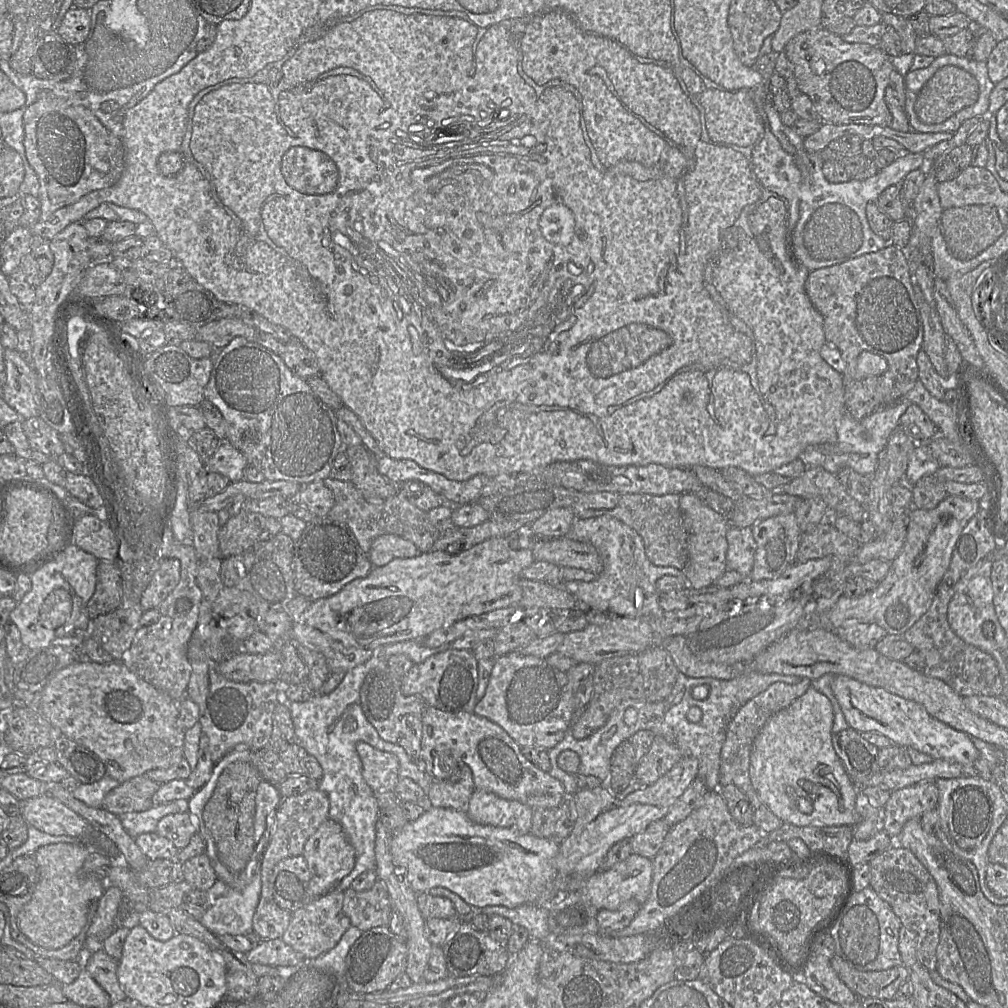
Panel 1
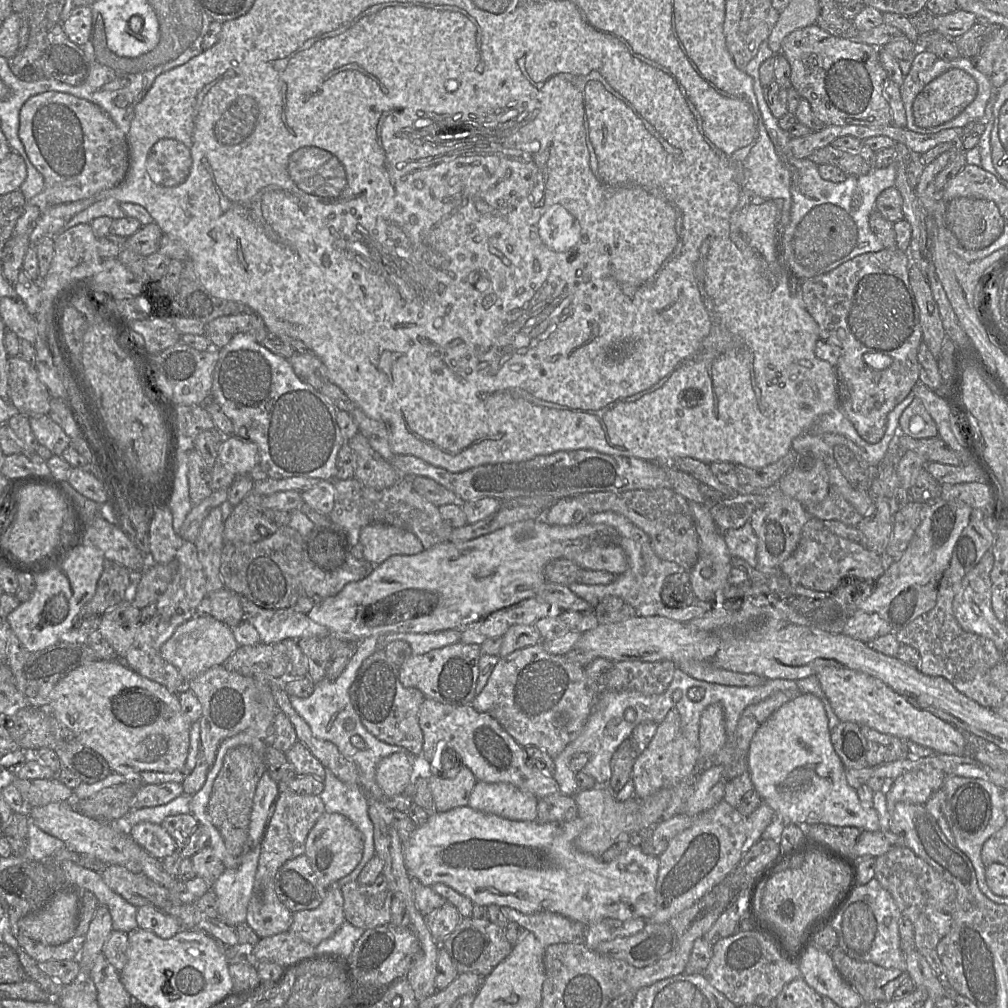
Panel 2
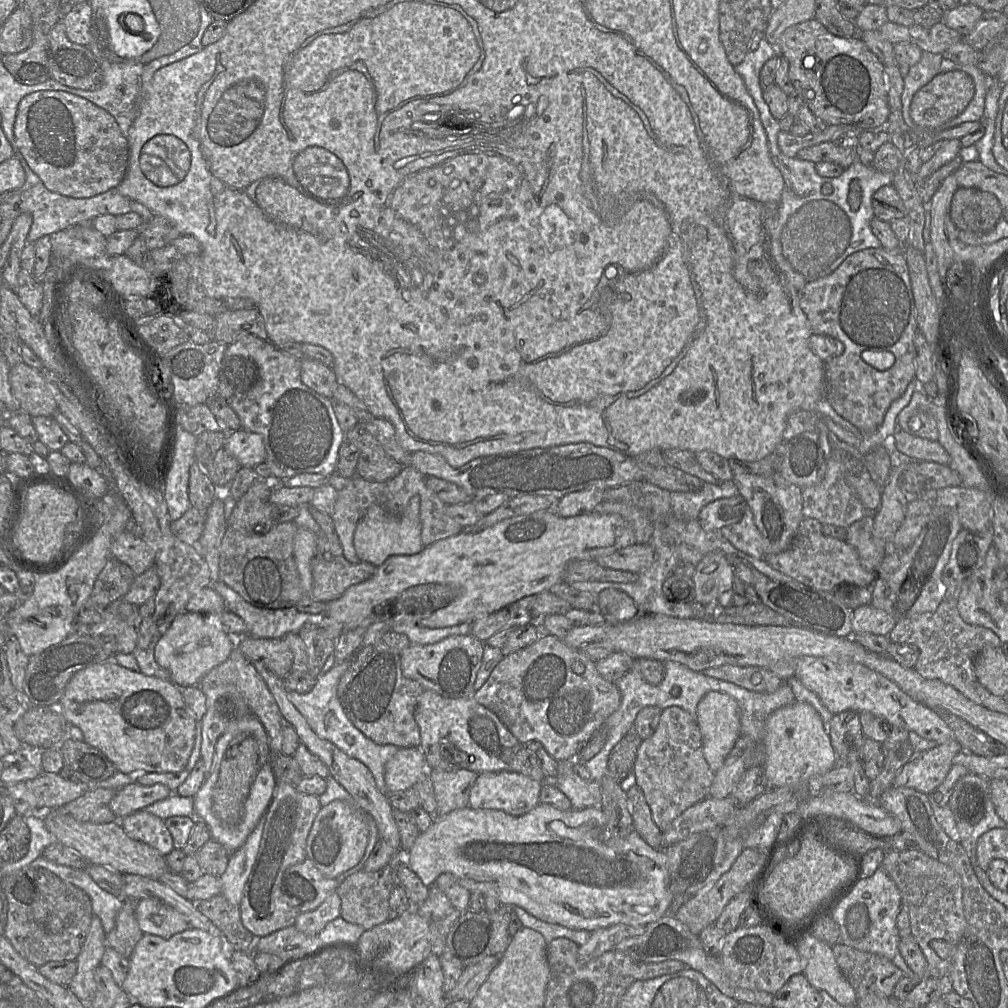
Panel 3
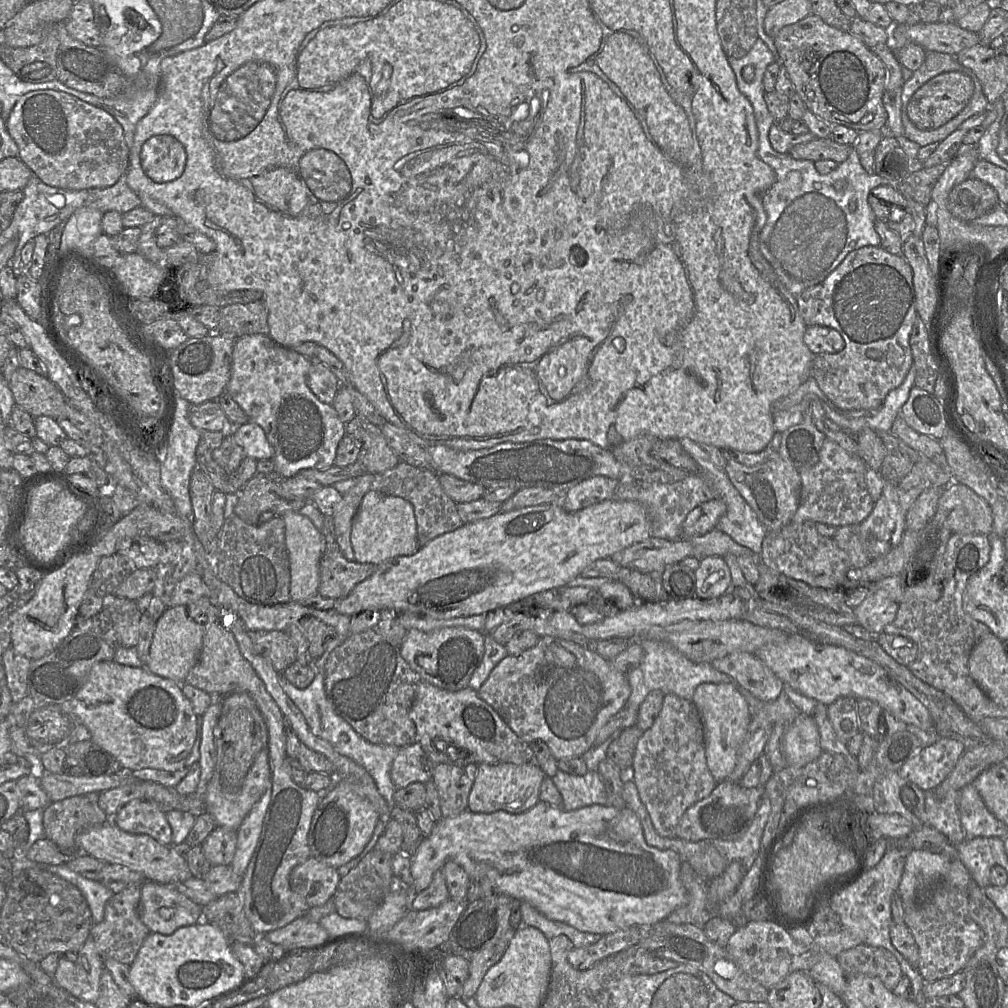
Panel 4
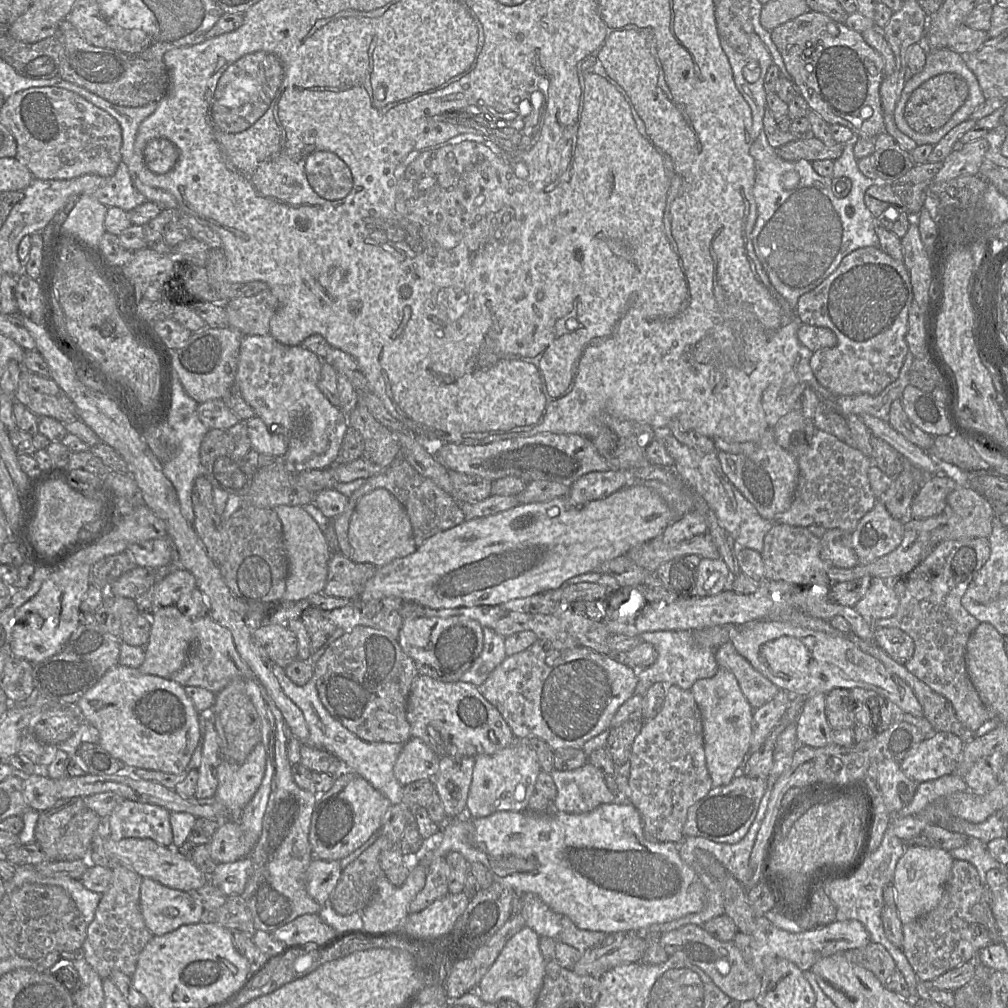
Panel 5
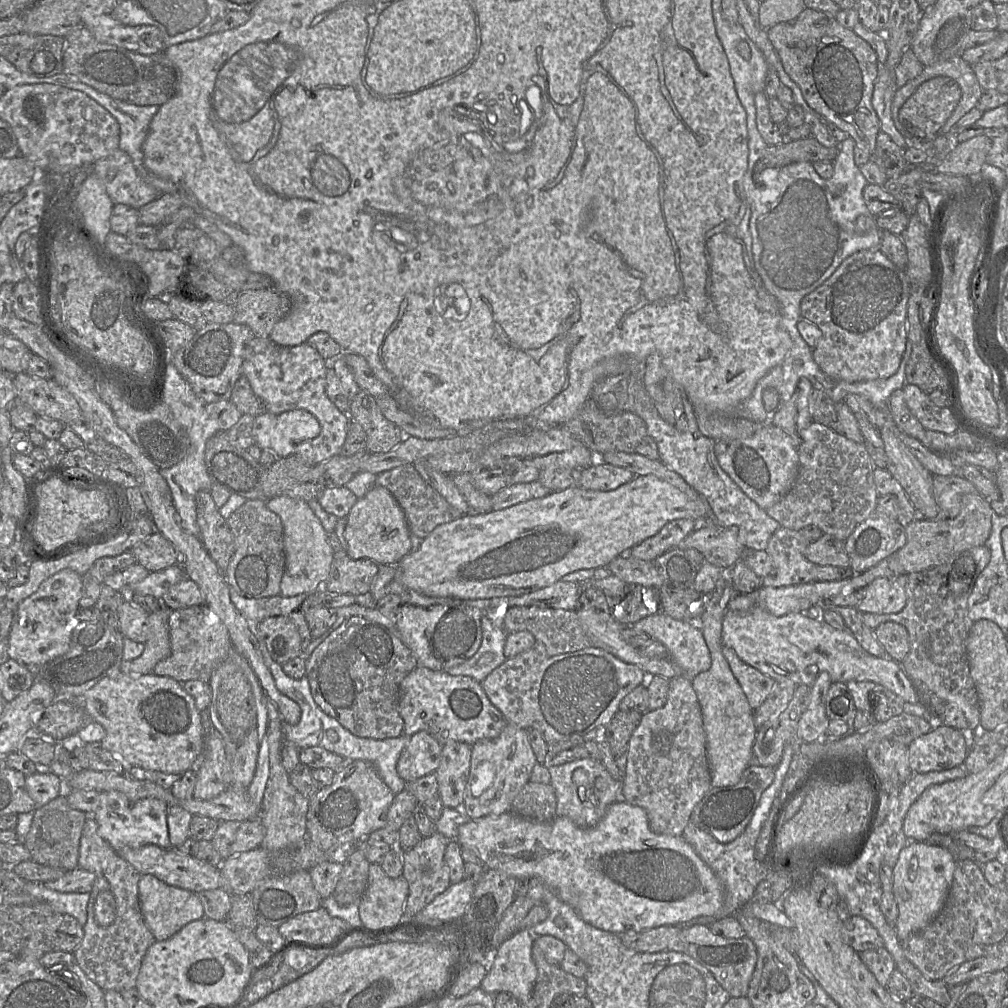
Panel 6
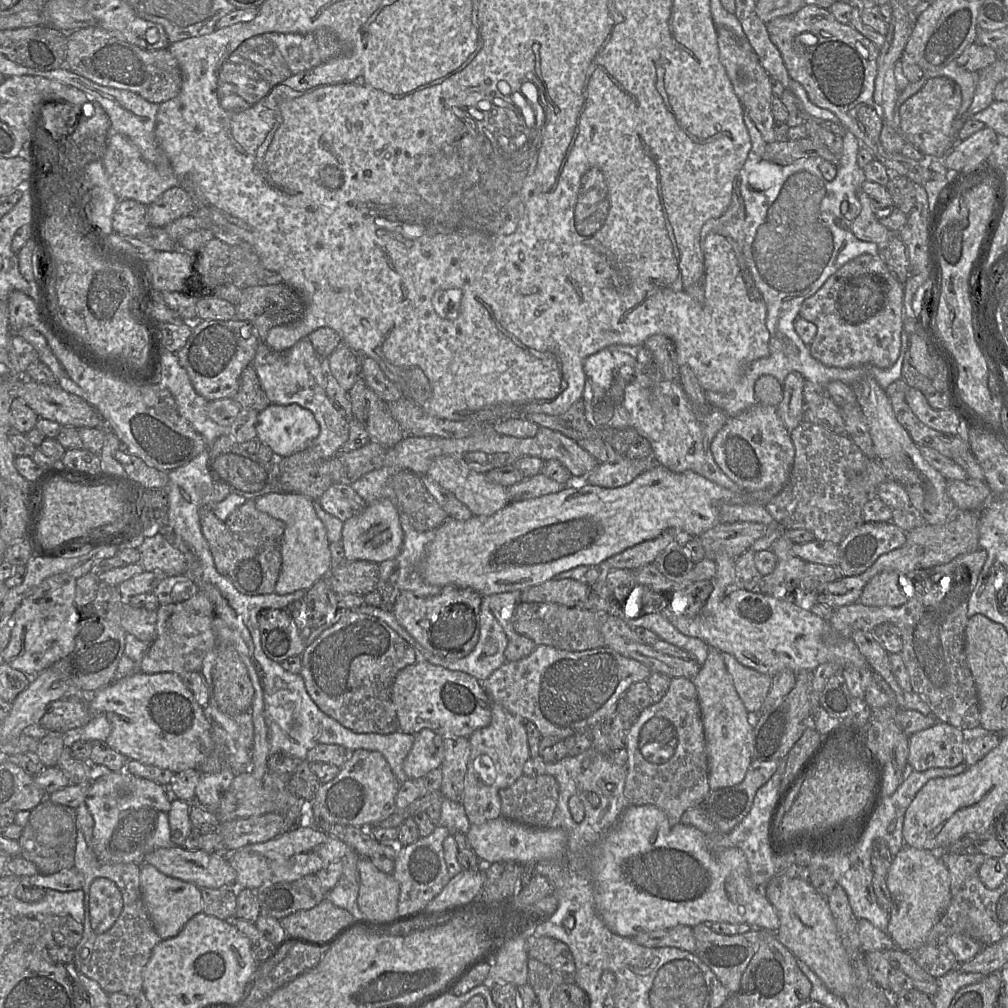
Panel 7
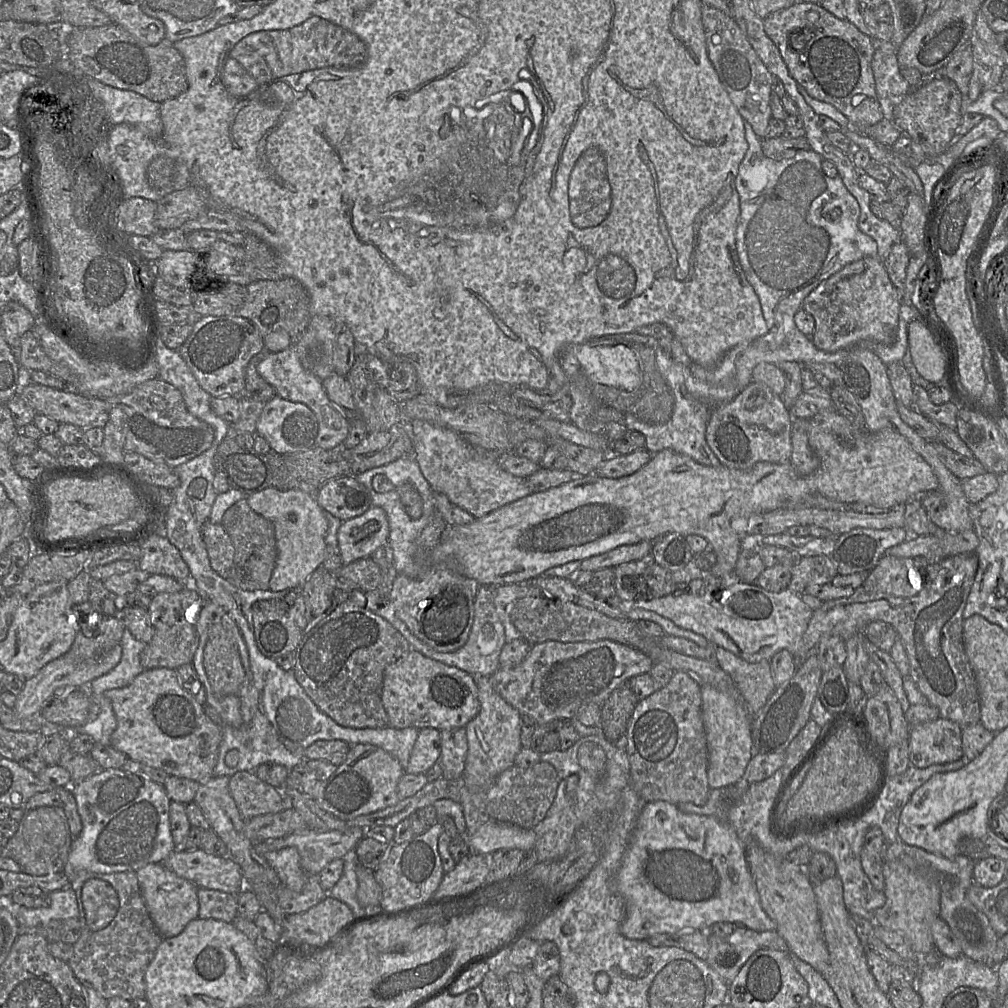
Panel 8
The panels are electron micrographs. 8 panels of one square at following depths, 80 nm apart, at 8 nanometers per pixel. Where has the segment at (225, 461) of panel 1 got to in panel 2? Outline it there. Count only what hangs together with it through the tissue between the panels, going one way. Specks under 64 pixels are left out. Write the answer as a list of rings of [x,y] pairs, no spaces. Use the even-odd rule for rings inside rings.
[[[229,435],[219,446],[217,461],[236,476],[248,475],[259,463],[258,447],[254,442]]]

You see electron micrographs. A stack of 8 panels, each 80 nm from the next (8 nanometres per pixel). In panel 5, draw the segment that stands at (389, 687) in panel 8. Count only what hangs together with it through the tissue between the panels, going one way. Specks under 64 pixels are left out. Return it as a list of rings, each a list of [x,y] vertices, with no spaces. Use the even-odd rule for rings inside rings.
[[[419,674],[411,685],[406,717],[410,724],[411,736],[420,738],[439,758],[448,756],[445,748],[458,745],[467,745],[467,756],[492,755],[510,746],[516,740],[497,708],[483,697],[475,685],[461,680],[442,682]]]

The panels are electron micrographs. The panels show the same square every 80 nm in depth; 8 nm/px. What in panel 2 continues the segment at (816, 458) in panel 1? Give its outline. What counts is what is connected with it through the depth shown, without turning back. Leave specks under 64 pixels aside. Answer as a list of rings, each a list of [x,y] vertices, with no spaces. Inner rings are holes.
[[[911,391],[909,395],[898,404],[887,417],[886,430],[878,443],[870,444],[866,442],[857,432],[851,421],[843,414],[840,408],[835,408],[828,414],[821,416],[809,429],[792,442],[792,449],[797,453],[812,453],[816,457],[821,458],[826,466],[837,466],[833,457],[833,446],[843,445],[848,447],[856,456],[860,456],[862,461],[870,468],[877,468],[884,456],[886,455],[889,444],[894,436],[901,435],[899,419],[903,411],[914,400],[914,393]]]

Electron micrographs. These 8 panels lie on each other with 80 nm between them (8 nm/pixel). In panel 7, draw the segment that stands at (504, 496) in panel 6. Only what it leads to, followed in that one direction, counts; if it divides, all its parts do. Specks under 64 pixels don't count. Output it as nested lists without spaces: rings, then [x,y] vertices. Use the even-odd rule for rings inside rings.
[[[540,473],[510,486],[507,488],[507,493],[509,501],[512,503],[556,493],[565,488],[567,488],[567,484],[559,483]]]

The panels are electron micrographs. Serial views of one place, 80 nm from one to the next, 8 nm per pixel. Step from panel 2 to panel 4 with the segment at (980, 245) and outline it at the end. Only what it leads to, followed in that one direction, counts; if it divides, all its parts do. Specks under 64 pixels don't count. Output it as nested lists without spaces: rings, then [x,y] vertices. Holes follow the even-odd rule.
[[[971,177],[954,186],[947,198],[951,214],[966,222],[989,213],[999,203],[996,191],[989,184]]]

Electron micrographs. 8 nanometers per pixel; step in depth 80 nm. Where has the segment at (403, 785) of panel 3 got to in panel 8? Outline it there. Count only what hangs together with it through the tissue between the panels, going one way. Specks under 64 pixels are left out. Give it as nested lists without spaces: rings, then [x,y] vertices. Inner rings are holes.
[[[424,728],[419,734],[410,755],[405,773],[425,774],[441,756],[441,733],[435,728]]]

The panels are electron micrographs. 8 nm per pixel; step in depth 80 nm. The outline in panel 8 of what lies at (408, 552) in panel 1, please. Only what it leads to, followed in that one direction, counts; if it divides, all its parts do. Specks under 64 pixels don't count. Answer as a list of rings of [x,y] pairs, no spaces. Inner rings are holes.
[[[370,507],[364,514],[342,522],[338,547],[343,566],[358,559],[372,557],[382,545],[389,542],[389,522],[384,509]]]

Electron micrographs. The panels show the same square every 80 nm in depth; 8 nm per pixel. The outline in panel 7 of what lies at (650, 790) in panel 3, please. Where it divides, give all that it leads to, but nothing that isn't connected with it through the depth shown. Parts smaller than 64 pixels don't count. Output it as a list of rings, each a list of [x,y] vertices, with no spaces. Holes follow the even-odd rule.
[[[683,677],[672,678],[664,697],[640,711],[626,736],[627,775],[624,795],[628,805],[654,805],[667,816],[671,825],[681,823],[683,813],[700,806],[710,792],[705,737],[694,684]]]

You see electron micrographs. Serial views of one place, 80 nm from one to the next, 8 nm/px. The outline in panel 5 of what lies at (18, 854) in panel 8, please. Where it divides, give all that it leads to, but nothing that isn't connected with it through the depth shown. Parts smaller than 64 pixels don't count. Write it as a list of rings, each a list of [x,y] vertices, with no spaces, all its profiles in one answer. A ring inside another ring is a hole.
[[[82,797],[59,799],[51,808],[39,812],[35,827],[35,842],[48,861],[87,859],[94,837],[102,832],[103,819],[89,809]]]

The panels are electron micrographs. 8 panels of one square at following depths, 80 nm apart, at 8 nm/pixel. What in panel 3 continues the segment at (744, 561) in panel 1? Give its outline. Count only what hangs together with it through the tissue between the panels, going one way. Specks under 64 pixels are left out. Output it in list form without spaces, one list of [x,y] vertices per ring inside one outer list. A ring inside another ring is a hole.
[[[748,505],[739,522],[724,526],[719,532],[736,549],[757,559],[764,558],[763,539]]]

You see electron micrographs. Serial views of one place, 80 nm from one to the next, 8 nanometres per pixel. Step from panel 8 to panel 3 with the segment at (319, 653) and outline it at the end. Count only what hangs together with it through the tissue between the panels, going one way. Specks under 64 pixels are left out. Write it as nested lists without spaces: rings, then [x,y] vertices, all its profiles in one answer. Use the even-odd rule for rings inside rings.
[[[384,641],[361,646],[349,659],[349,667],[337,686],[338,699],[351,723],[375,743],[399,748],[420,746],[415,708],[423,691],[420,683],[403,675],[401,654]]]

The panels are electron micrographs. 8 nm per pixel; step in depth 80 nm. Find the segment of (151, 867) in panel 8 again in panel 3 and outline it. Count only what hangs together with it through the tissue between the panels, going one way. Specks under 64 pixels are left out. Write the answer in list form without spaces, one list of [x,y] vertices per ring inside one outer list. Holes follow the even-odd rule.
[[[152,897],[138,901],[135,918],[144,934],[156,935],[165,940],[190,928],[188,921],[182,914]]]

